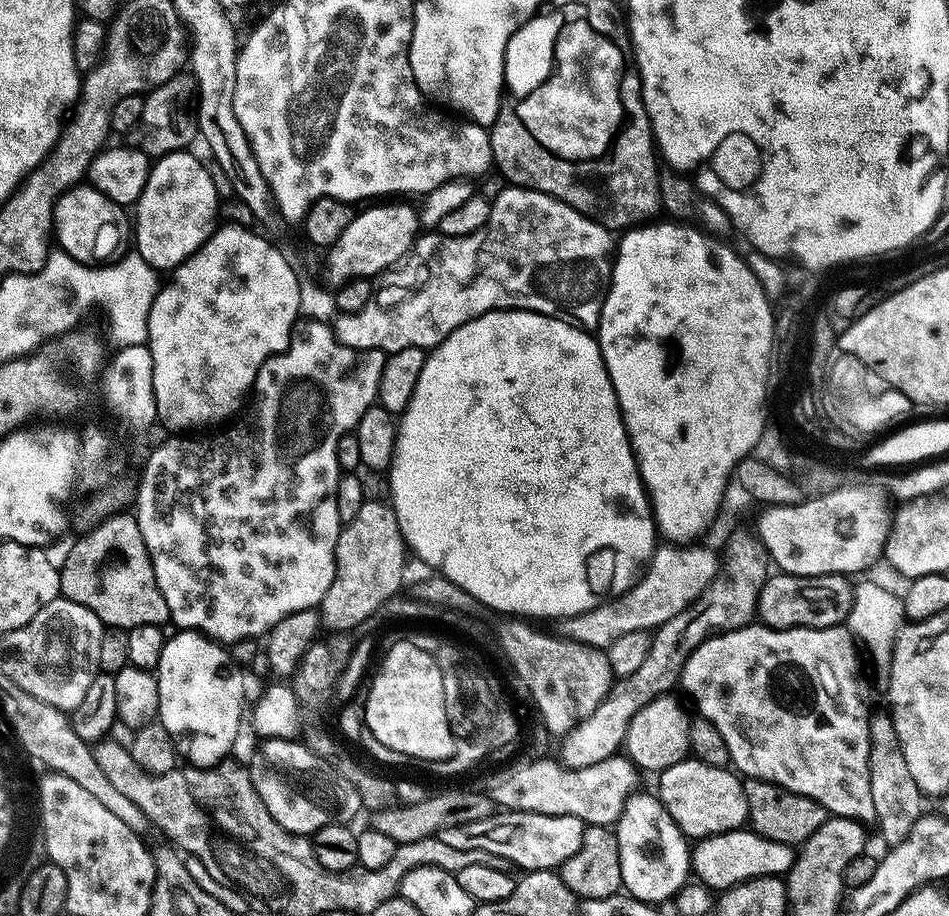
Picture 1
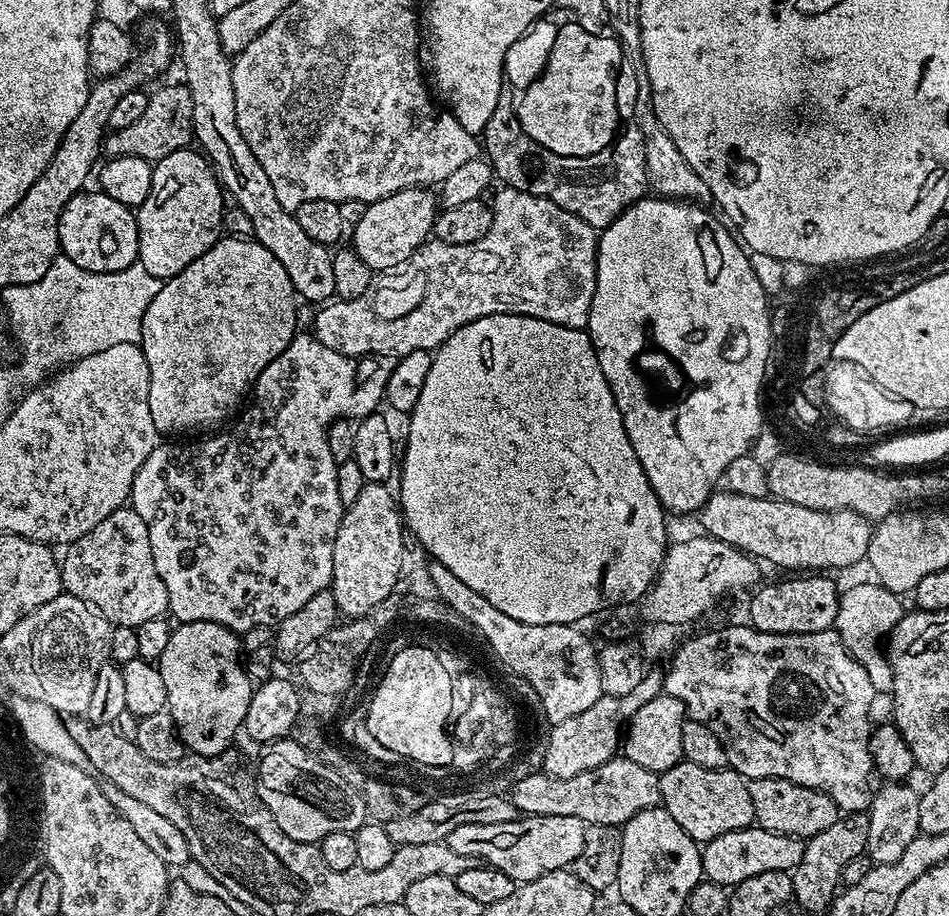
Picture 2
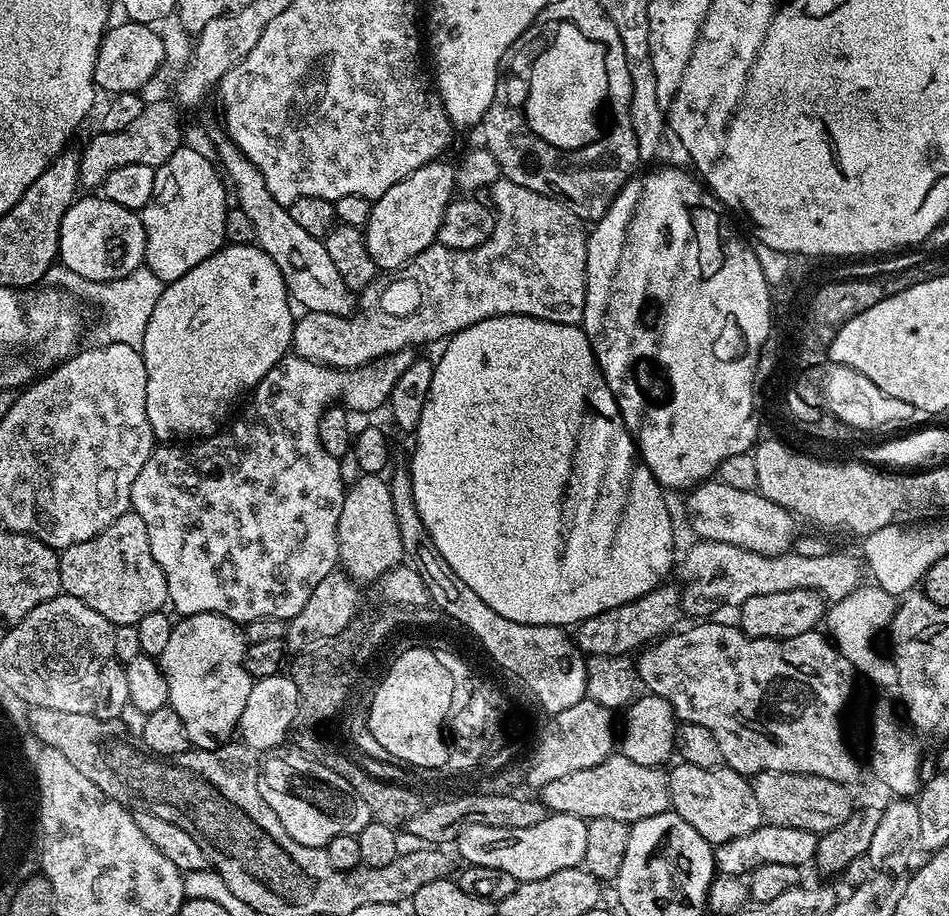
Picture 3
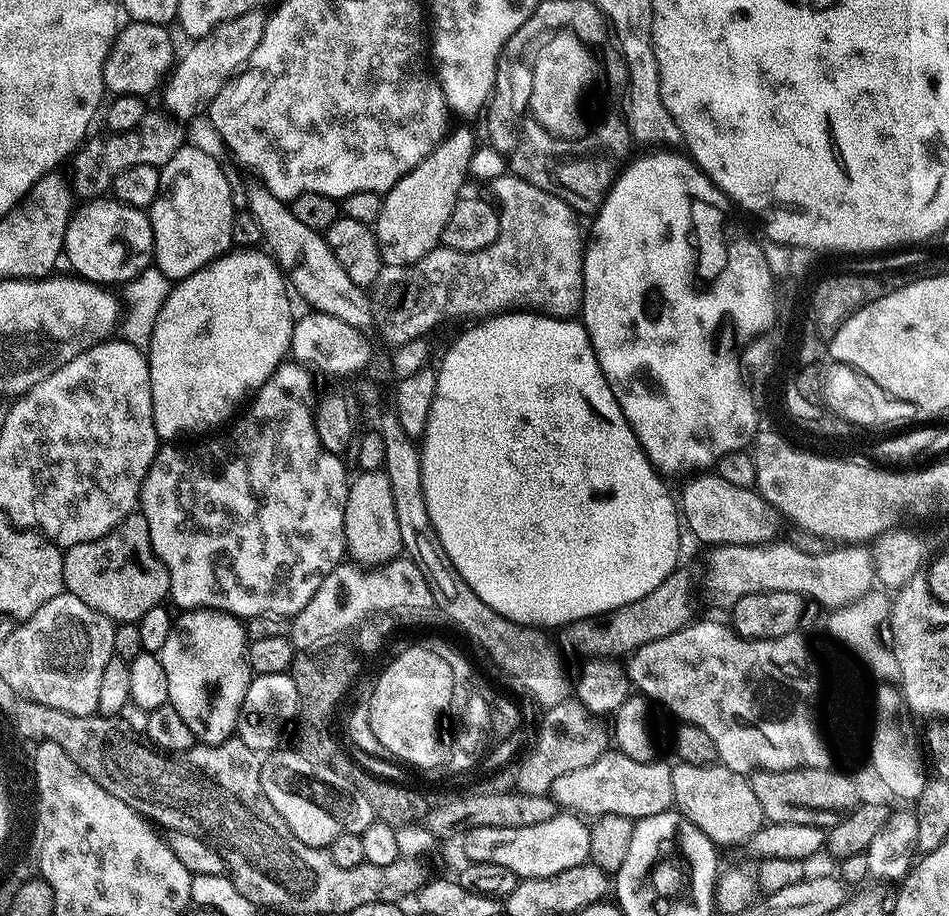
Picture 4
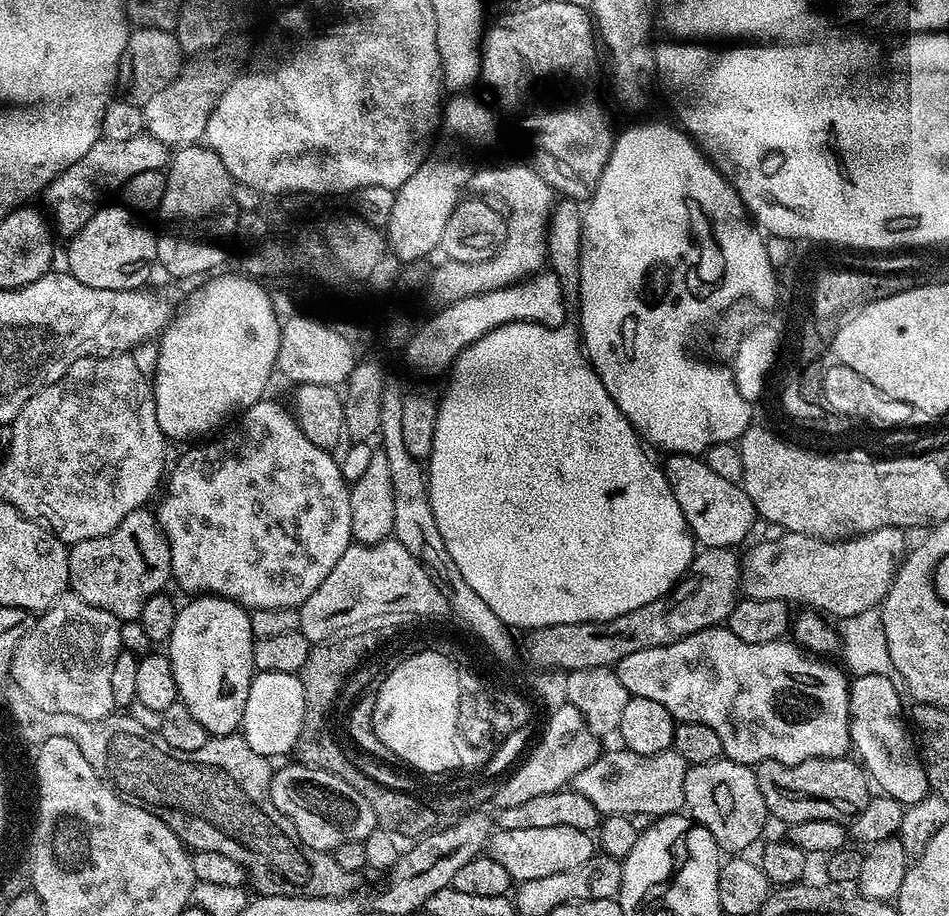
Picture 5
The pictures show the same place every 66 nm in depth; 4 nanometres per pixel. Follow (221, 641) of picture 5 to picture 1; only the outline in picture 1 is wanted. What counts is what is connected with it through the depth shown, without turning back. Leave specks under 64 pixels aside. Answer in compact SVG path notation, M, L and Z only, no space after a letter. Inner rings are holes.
M203 632L173 633L165 639L162 658L154 669L160 699L158 723L170 730L177 753L189 765L215 768L231 753L228 751L240 736L240 719L246 716L243 671L219 640L211 640Z

